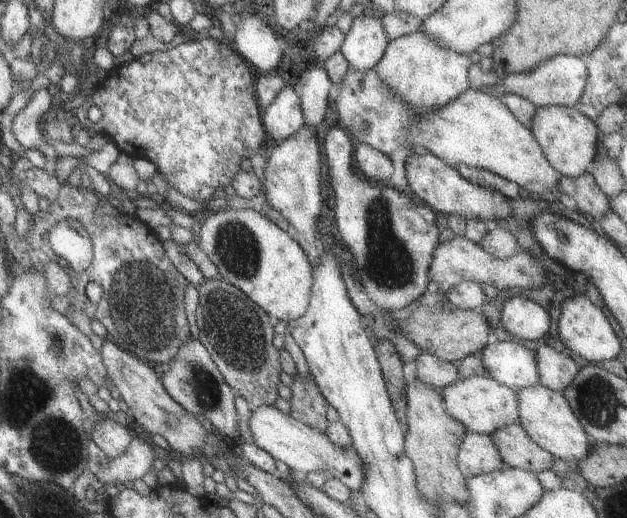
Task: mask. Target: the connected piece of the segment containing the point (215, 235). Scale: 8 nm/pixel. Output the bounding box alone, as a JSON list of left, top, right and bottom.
[197,207,313,322]

